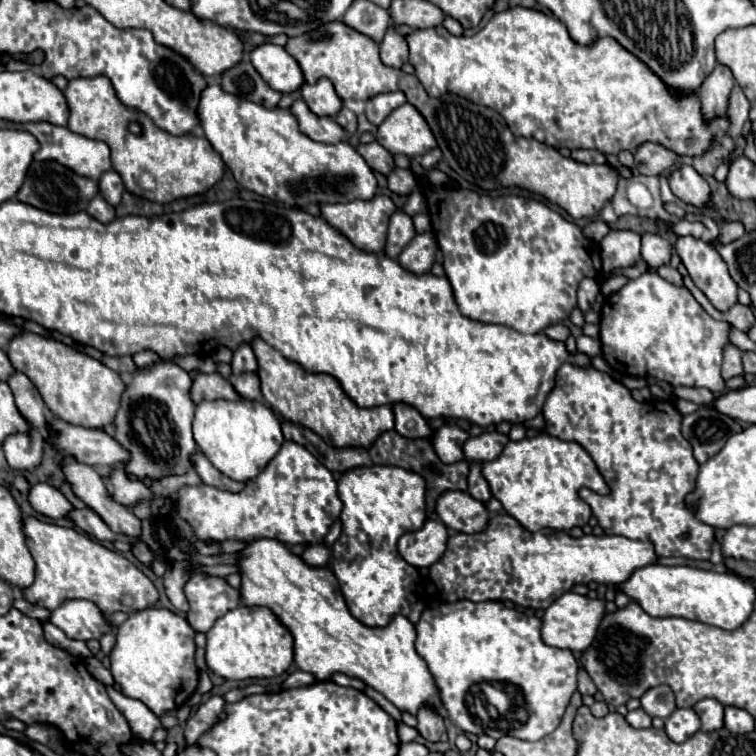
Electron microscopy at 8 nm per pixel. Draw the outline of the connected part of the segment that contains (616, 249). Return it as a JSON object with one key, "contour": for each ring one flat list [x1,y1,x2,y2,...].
{"contour":[[610,231,600,241,600,255,604,271,630,267,640,261,640,235,634,231]]}

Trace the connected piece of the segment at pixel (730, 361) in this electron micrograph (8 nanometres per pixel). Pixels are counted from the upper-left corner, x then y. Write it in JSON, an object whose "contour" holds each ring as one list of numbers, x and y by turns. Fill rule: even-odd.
{"contour":[[728,343,724,347,724,359,722,359,722,377,730,379,736,375,742,375,742,351]]}

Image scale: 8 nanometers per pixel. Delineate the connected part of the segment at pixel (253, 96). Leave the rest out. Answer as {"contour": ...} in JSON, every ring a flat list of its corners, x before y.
{"contour":[[248,55,236,63,234,67,230,67,230,71,224,71,220,75,220,87,226,93,244,97,246,101,264,105,266,109,274,109,280,101,280,93,274,91,260,75,258,71,252,67]]}

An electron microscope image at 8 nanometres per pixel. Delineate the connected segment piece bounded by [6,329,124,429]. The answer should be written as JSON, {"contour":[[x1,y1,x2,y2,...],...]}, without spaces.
{"contour":[[24,329,14,339,10,339,6,353,14,369,22,371,34,383,46,407,56,417,64,419,66,423,92,429,112,423,120,395,124,391,124,383,120,375,108,369,102,361,80,353,78,349,68,347,54,337,42,337]]}

